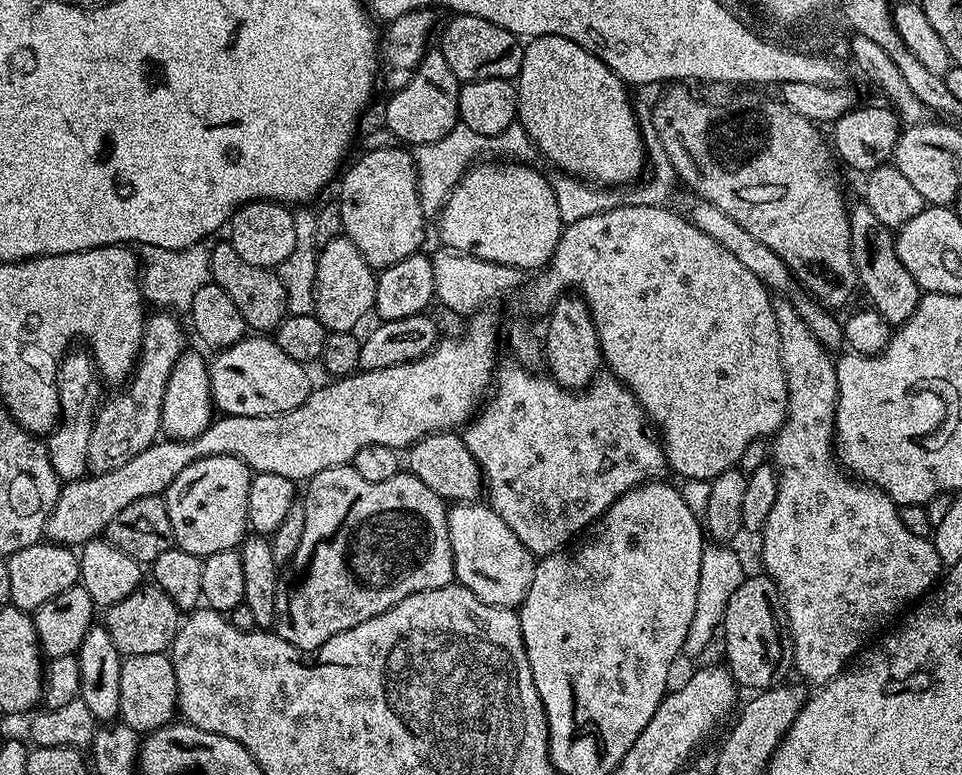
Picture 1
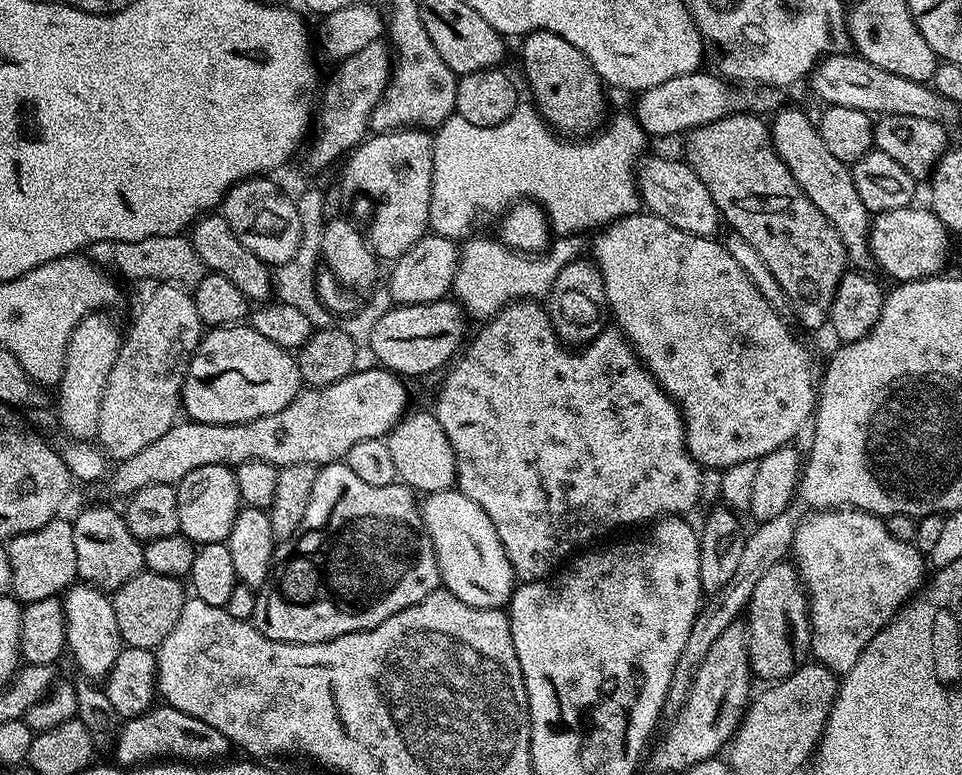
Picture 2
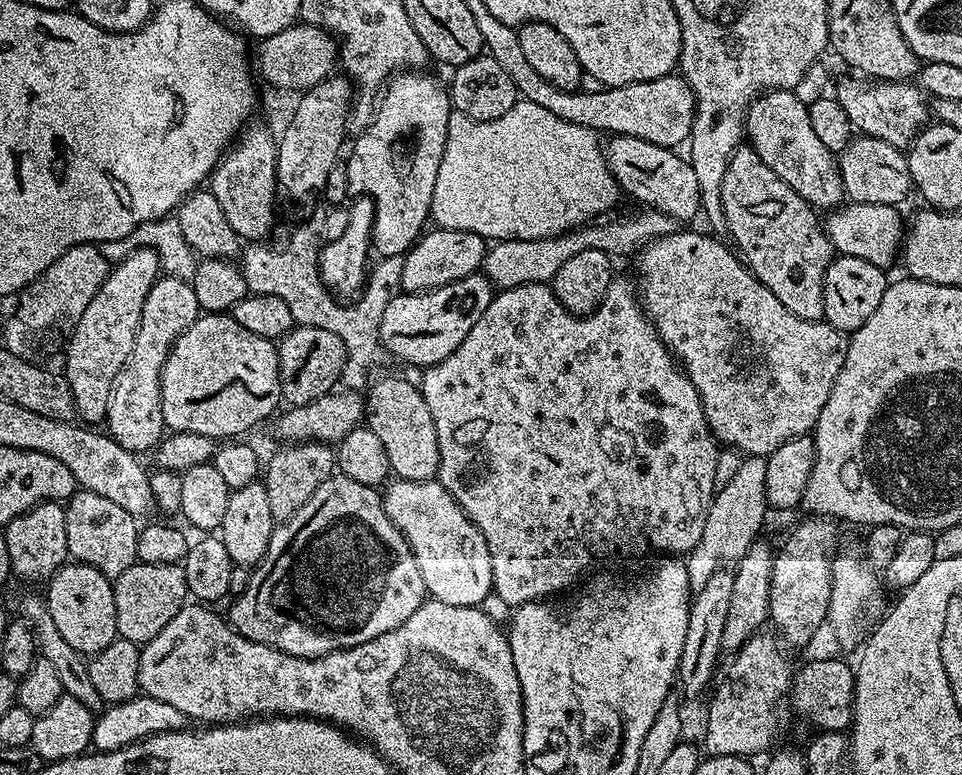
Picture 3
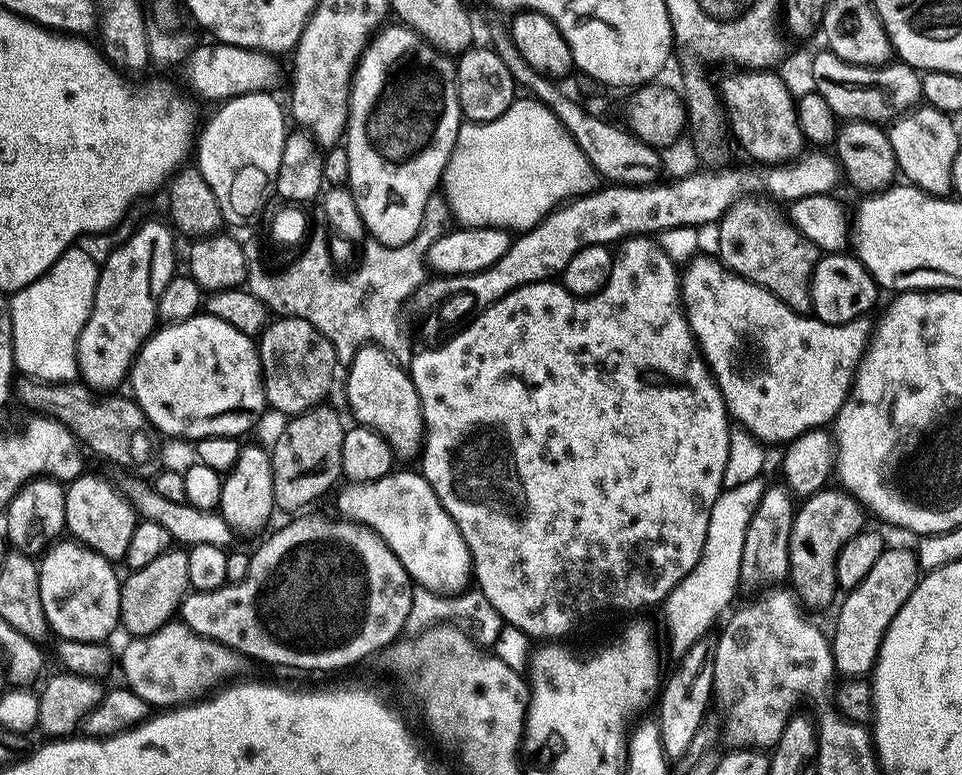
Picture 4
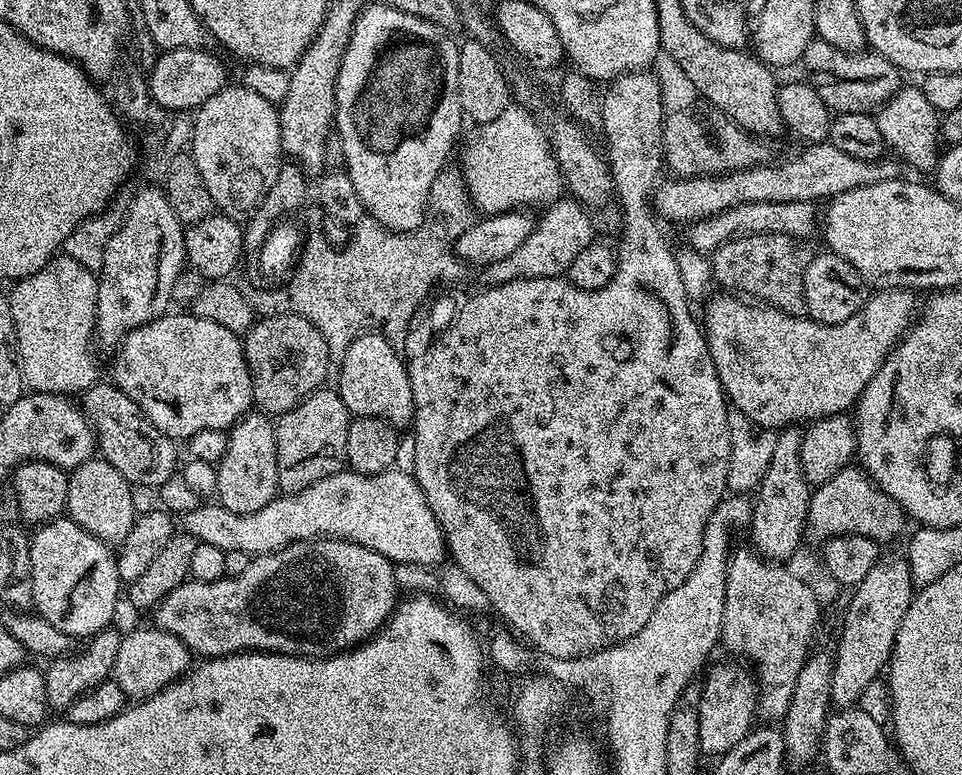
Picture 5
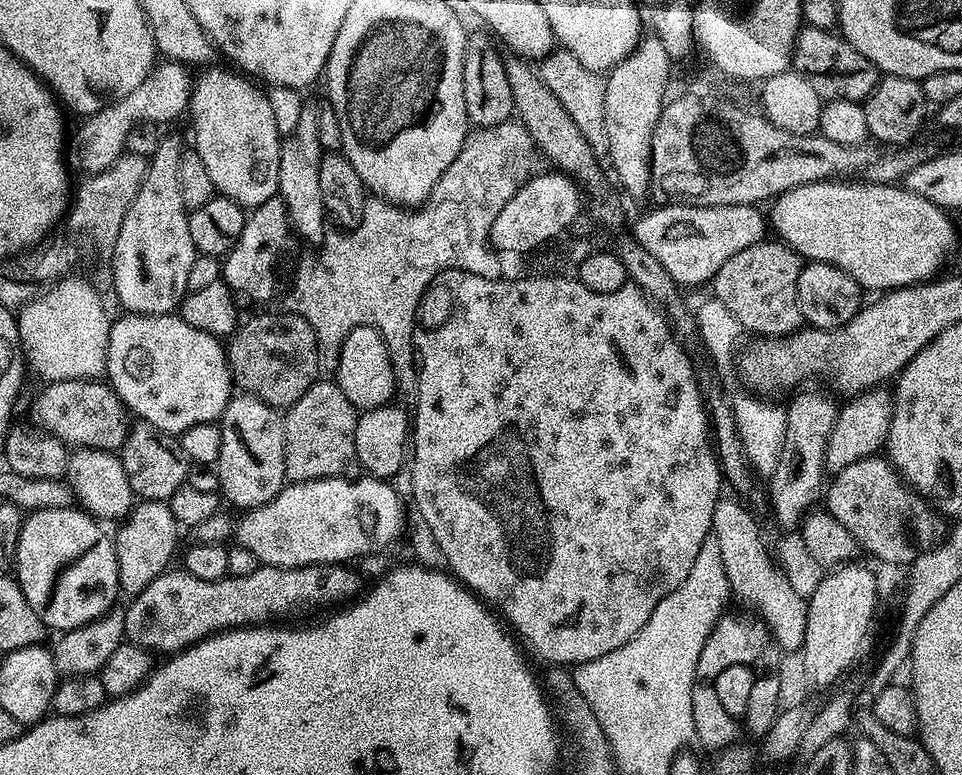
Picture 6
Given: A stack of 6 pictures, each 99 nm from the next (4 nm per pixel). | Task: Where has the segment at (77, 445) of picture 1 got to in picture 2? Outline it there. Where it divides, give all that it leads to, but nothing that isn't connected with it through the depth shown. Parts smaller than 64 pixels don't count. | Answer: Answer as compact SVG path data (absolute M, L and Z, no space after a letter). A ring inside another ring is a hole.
M101 310L91 312L84 316L74 326L74 330L68 339L66 354L64 355L64 369L60 375L60 383L54 392L54 404L56 400L56 420L64 427L65 437L81 442L92 442L96 440L98 430L98 410L102 410L102 390L106 386L106 378L110 378L110 370L114 366L114 358L118 358L120 341L122 339L121 329L116 329L114 321L108 317L107 311Z

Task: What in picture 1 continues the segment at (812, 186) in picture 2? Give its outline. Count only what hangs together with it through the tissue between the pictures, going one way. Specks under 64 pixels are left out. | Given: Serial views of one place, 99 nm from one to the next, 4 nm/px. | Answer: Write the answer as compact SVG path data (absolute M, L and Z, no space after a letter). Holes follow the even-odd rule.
M863 202L854 203L848 209L850 222L850 250L854 258L859 287L868 295L867 303L890 326L899 326L907 322L920 301L922 290L910 278L906 266L902 266L902 258L898 258L893 229L888 228L878 218L874 218L874 210L870 210Z

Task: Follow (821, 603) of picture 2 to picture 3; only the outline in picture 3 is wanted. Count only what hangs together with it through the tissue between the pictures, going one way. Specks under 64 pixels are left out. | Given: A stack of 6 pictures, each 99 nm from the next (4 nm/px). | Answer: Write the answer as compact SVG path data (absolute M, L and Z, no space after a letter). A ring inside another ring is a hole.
M843 552L832 558L832 593L826 624L829 629L832 627L832 632L842 647L859 649L885 611L886 588L873 565L859 555L856 557L852 552Z

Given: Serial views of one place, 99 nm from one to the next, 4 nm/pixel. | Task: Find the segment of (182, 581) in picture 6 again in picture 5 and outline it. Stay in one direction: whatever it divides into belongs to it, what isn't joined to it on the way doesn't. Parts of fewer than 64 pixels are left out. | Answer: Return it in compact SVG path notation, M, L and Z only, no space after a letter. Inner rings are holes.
M317 538L297 540L279 552L253 556L250 566L237 576L218 582L189 579L180 584L154 610L155 627L174 634L200 658L231 656L234 652L277 652L279 656L323 658L347 652L376 635L398 603L393 561L352 540Z

